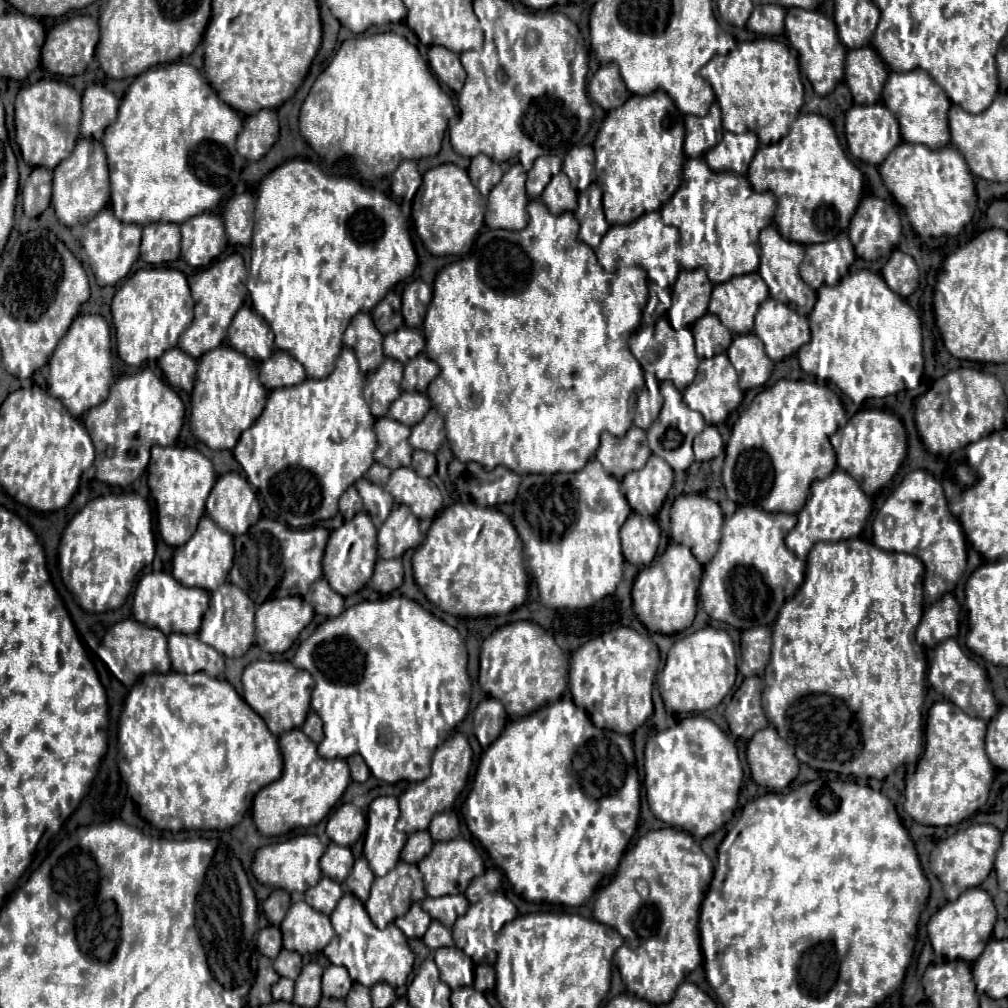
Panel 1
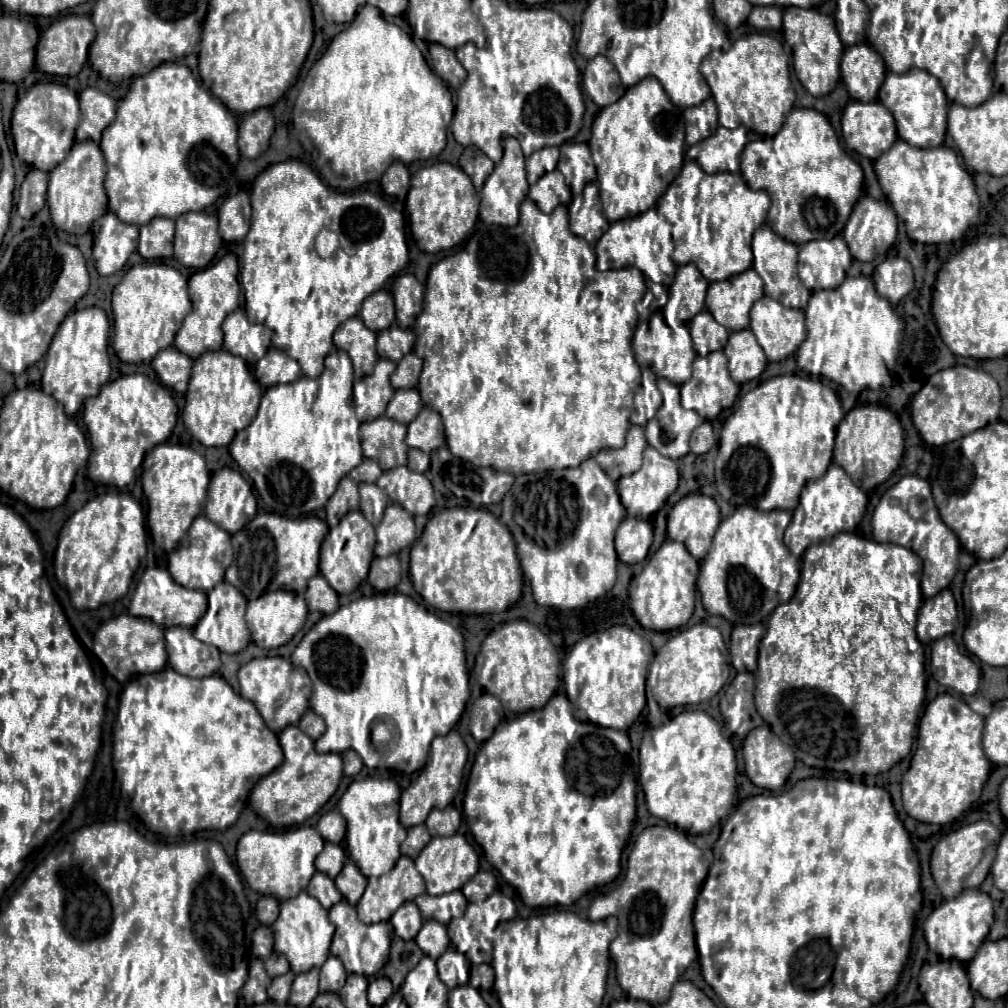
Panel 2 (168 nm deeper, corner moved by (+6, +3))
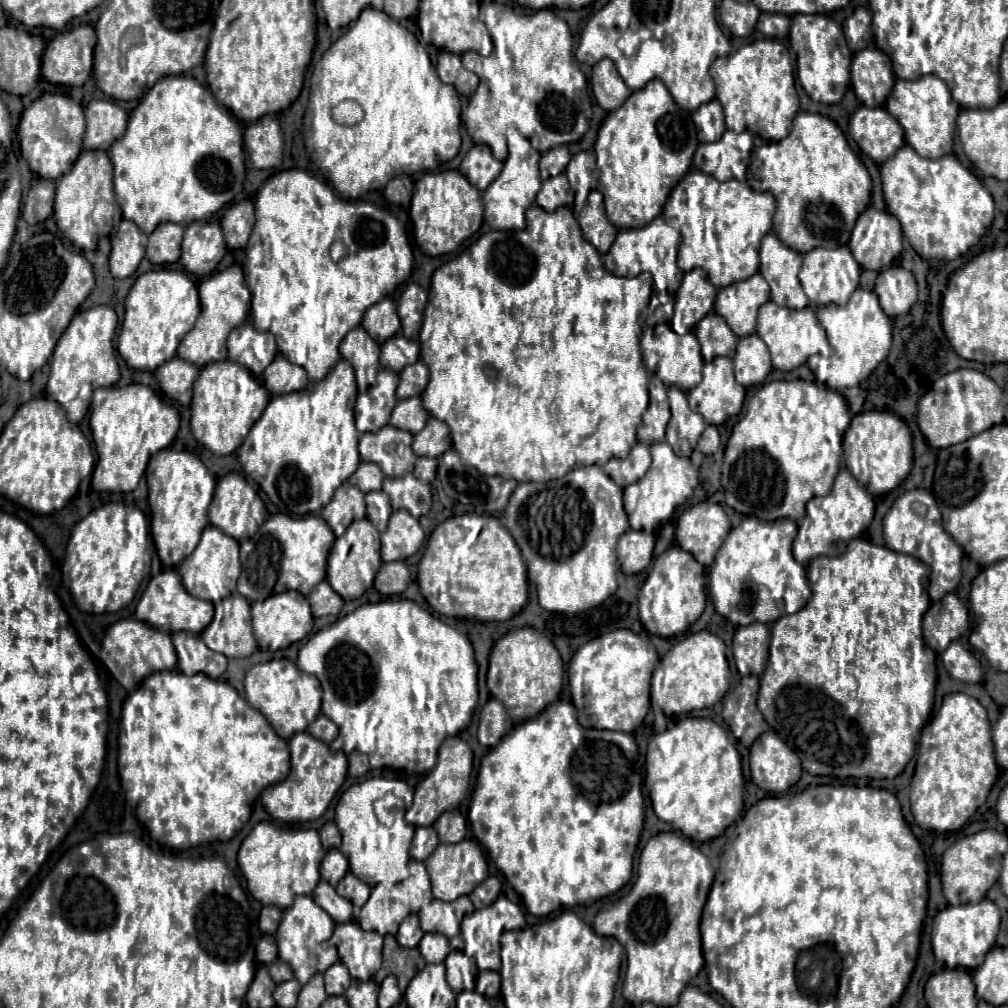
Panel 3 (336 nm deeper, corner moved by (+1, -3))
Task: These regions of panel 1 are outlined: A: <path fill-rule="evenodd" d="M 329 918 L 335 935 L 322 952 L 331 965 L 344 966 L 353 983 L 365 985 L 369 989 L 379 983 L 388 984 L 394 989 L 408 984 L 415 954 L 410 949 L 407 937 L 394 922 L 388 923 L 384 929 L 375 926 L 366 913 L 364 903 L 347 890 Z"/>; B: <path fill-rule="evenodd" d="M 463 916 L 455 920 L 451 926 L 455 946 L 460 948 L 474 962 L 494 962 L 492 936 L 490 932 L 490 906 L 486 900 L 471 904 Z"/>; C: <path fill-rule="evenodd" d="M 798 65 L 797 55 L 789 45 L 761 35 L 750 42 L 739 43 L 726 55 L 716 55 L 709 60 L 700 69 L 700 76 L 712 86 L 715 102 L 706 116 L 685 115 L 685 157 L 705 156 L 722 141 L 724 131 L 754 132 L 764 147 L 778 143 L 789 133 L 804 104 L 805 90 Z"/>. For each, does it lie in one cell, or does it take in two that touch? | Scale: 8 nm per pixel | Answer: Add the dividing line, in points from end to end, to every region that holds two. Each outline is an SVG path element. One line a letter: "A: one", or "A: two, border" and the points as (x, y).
A: one
B: one
C: two, border (716, 100), (720, 109), (721, 126), (724, 130)

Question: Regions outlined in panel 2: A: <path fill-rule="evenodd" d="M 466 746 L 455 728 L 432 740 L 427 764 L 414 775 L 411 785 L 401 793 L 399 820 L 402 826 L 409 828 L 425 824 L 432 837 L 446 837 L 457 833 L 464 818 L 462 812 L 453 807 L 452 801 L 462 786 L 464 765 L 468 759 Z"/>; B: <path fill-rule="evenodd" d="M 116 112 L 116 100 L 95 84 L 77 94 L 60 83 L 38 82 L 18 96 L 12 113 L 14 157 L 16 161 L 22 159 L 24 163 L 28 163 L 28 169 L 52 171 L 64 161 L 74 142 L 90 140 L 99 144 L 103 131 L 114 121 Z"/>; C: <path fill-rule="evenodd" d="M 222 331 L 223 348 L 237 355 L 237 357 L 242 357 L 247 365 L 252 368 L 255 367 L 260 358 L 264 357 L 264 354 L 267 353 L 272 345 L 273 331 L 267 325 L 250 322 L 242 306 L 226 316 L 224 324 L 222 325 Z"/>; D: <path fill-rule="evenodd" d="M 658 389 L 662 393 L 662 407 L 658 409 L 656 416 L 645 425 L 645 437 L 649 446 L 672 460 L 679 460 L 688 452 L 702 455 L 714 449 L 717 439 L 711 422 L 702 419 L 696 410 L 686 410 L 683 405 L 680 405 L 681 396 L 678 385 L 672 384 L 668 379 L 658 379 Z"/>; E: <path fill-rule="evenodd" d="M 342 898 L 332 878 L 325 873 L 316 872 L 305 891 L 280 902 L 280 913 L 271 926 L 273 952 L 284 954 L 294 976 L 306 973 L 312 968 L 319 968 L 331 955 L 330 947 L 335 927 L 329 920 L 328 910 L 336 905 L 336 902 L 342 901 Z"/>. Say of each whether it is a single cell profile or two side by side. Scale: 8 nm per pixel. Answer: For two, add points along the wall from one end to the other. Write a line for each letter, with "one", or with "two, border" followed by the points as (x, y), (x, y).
A: two, border (451, 803), (444, 808), (435, 807), (427, 815), (425, 823)
B: two, border (79, 94), (78, 108), (80, 118), (74, 132), (75, 141)
C: one
D: two, border (705, 420), (689, 436), (688, 444), (690, 451)
E: two, border (305, 891), (316, 899), (327, 910)

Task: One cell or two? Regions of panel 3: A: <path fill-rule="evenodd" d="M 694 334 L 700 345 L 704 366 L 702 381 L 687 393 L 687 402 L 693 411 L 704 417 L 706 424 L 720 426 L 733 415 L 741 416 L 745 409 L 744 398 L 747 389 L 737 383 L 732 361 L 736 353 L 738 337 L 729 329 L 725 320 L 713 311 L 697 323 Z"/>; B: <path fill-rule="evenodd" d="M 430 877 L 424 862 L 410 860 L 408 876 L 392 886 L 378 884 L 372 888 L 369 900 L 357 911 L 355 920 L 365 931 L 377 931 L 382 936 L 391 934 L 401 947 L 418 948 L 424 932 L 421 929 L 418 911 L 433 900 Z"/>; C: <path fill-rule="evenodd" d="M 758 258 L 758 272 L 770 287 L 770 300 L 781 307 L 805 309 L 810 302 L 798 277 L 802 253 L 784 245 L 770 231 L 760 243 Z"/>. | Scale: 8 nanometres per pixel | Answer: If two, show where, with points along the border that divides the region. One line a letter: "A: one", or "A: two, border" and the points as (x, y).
A: two, border (731, 358), (719, 355), (704, 364)
B: two, border (417, 914), (415, 912), (409, 913), (397, 927), (396, 935)
C: one

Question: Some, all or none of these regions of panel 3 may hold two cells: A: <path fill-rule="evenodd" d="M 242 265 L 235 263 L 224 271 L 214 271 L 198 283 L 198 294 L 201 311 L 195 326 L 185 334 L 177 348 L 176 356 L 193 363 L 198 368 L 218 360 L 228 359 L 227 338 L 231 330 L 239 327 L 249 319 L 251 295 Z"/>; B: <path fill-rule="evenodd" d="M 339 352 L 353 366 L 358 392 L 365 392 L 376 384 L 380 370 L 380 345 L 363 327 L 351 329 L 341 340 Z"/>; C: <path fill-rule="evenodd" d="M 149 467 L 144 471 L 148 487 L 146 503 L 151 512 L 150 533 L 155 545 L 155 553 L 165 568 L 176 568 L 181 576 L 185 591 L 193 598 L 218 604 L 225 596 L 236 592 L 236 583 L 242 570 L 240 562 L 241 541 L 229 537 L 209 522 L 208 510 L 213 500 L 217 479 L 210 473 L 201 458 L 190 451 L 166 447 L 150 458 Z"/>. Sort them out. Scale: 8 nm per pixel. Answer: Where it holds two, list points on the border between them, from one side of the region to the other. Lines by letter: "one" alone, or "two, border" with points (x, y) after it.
A: one
B: one
C: two, border (209, 523), (201, 532), (192, 553), (175, 567)

